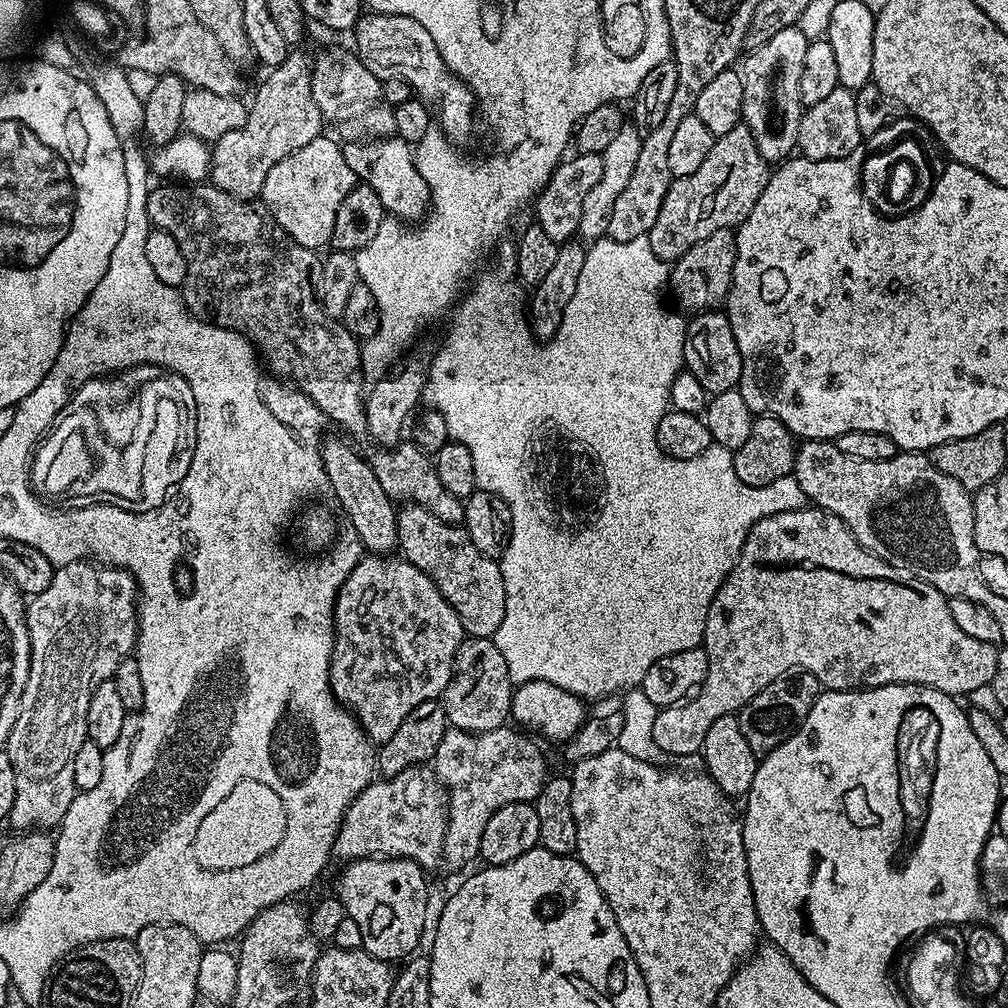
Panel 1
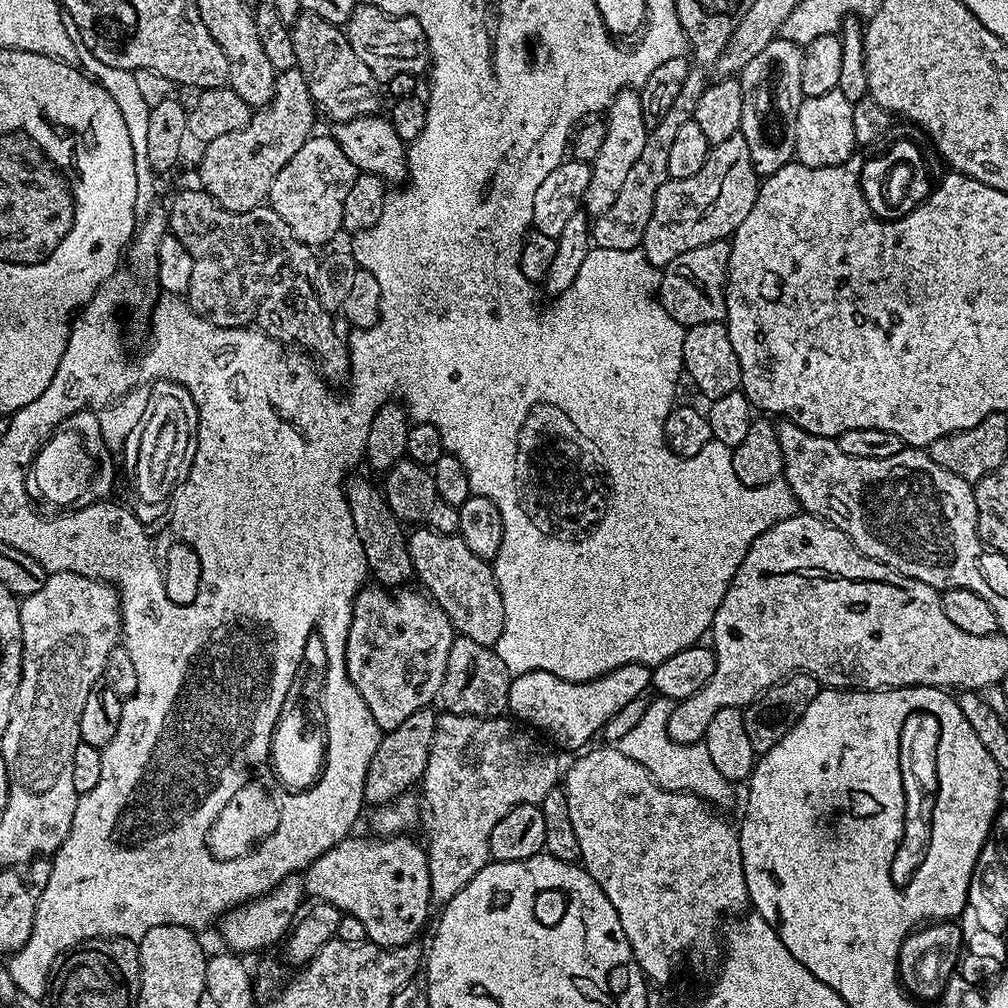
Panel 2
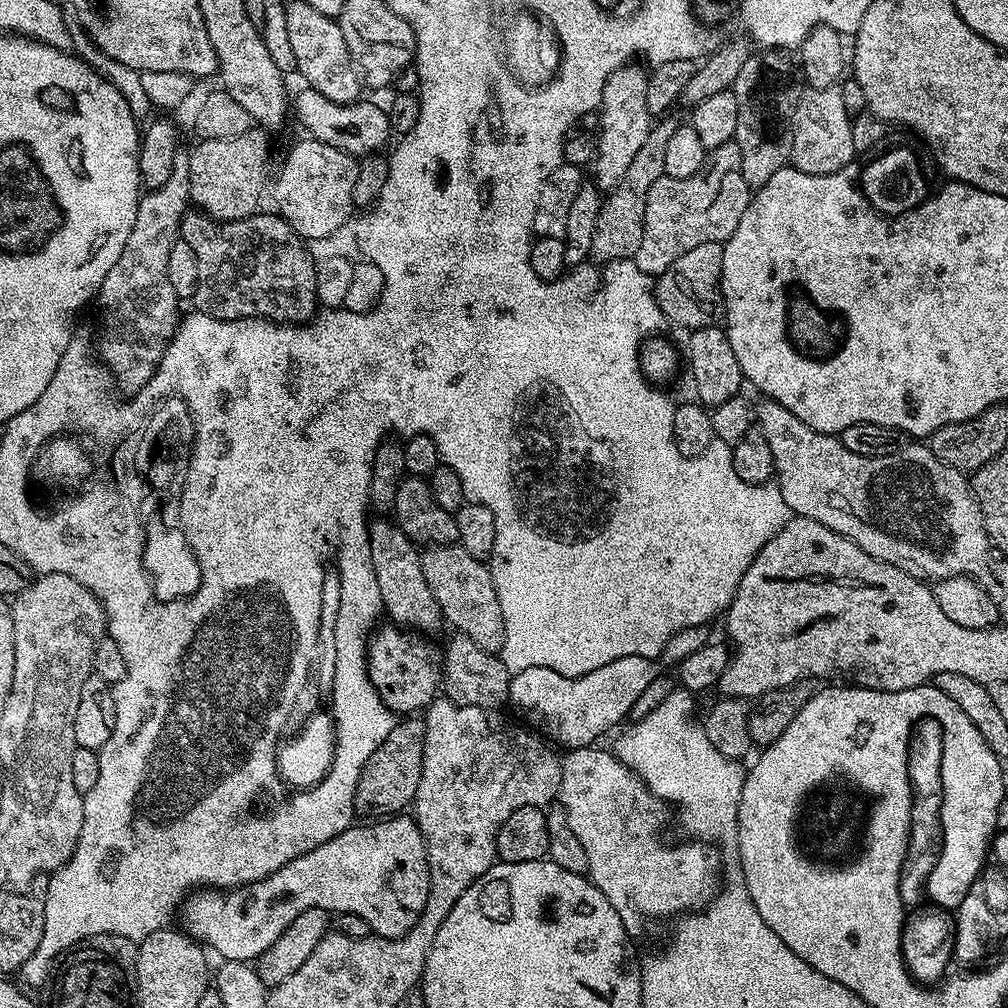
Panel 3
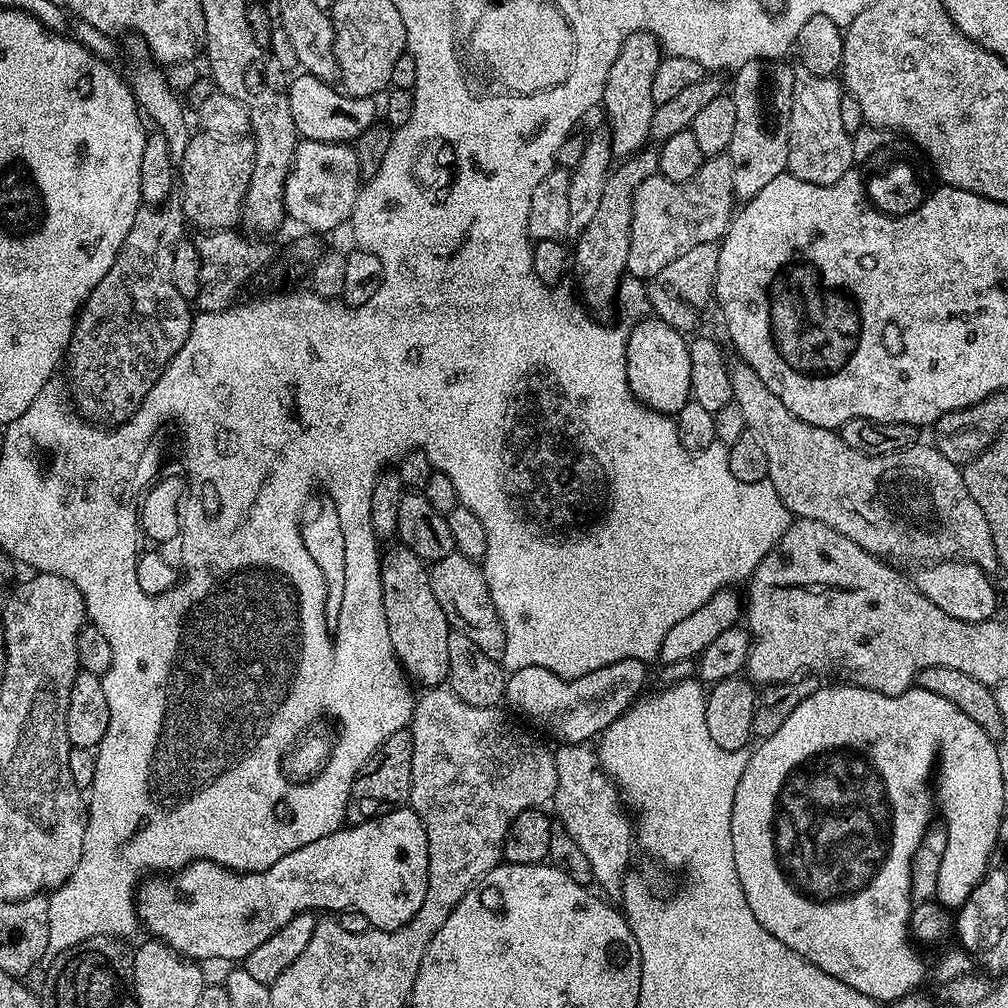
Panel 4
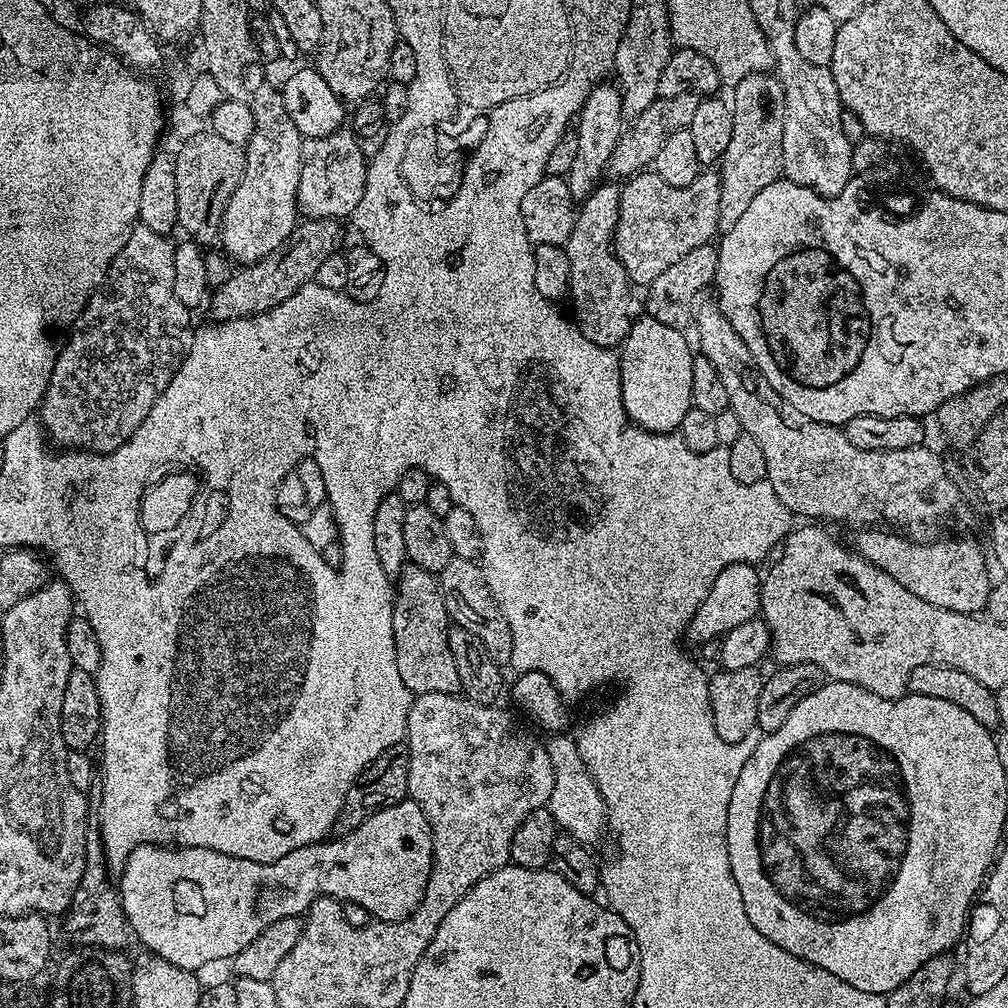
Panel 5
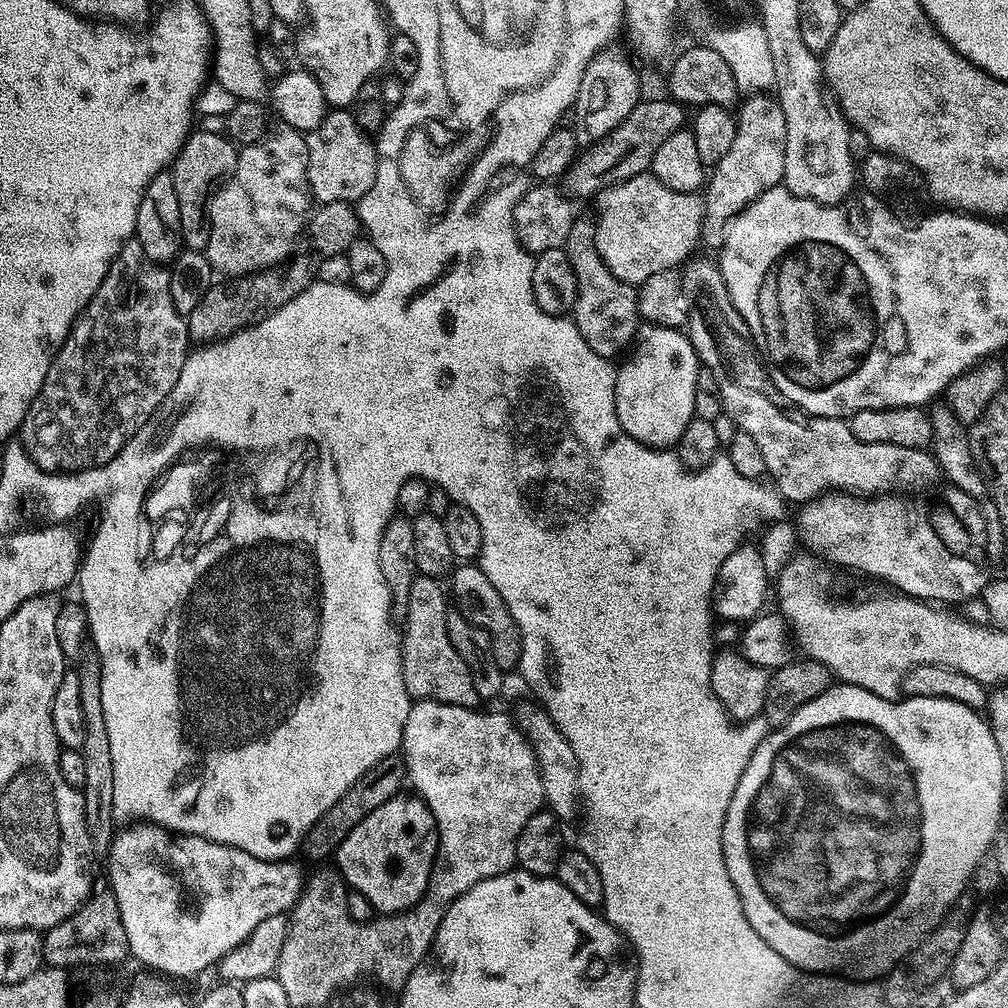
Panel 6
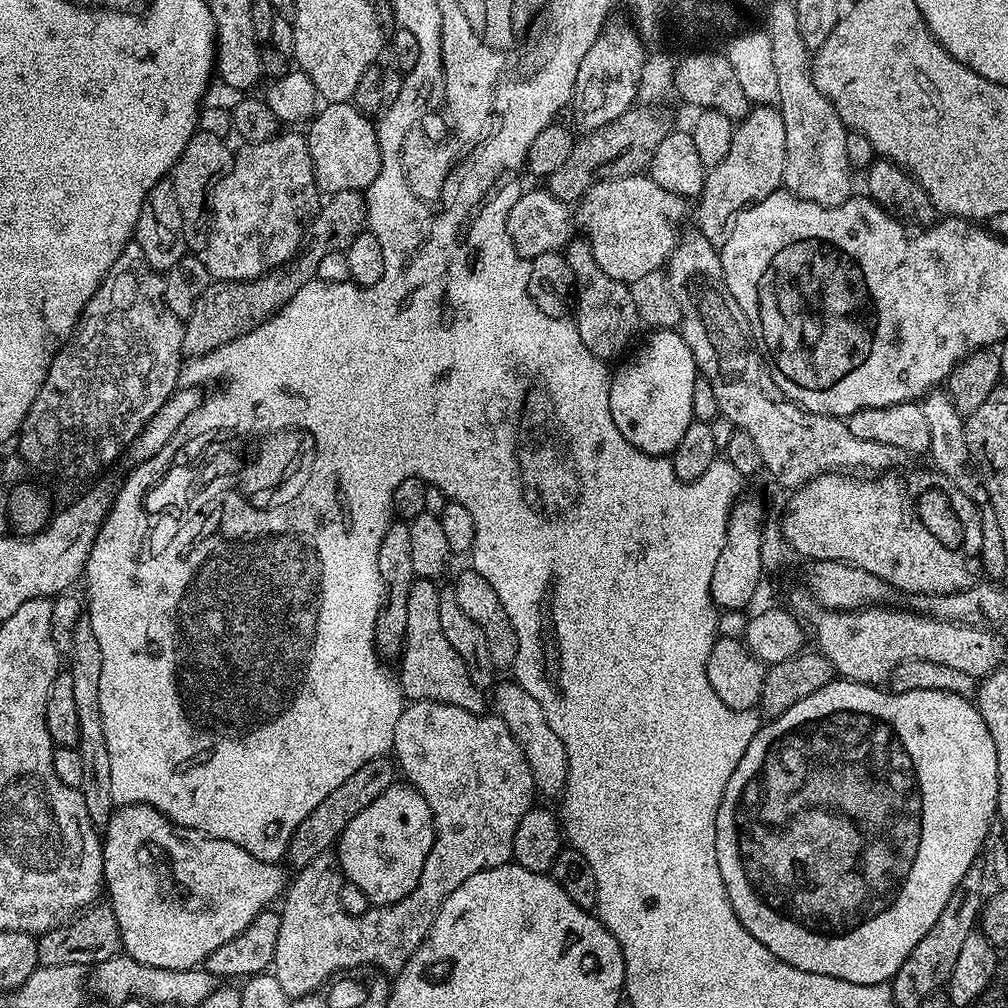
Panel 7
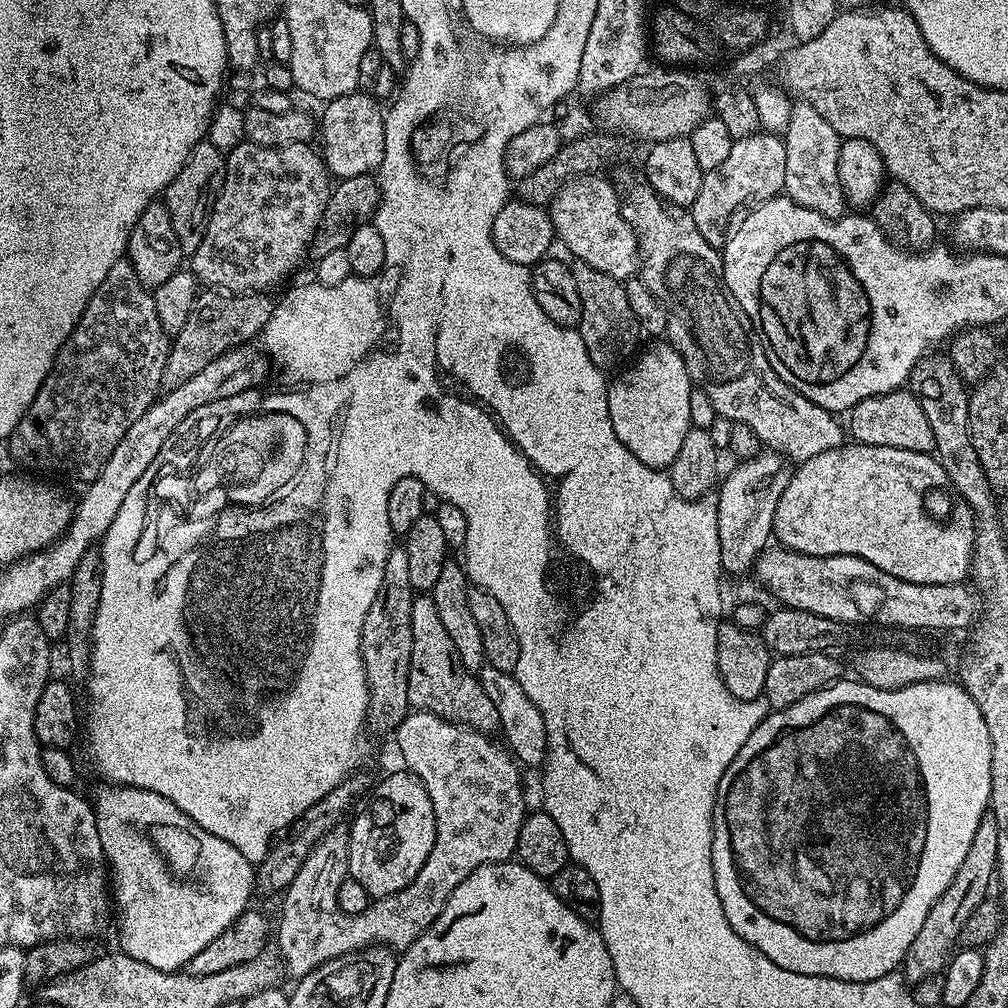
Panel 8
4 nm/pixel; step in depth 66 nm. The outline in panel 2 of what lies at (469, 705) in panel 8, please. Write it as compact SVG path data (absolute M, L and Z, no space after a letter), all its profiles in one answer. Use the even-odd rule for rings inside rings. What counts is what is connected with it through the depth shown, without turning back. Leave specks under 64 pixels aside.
M352 478L347 481L344 493L354 518L356 533L362 542L362 550L366 554L369 573L378 584L389 590L407 585L414 576L408 553L408 532L394 510L390 510L383 491L377 485L375 488L368 480Z

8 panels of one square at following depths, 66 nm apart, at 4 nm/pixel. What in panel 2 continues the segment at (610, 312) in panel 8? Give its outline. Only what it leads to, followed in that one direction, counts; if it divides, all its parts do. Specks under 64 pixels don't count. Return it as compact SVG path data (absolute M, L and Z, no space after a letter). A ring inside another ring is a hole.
M689 71L686 82L682 82L682 90L678 90L678 98L670 102L670 106L660 115L648 129L646 146L642 154L634 161L634 166L627 173L623 181L622 190L618 192L618 198L605 213L595 217L591 221L590 231L597 248L609 248L610 250L639 249L644 242L646 222L650 222L650 214L654 210L654 194L658 194L658 186L662 186L668 179L668 155L670 146L680 127L687 120L691 120L694 114L694 106L698 106L698 98L702 98L706 87L706 80L696 73Z

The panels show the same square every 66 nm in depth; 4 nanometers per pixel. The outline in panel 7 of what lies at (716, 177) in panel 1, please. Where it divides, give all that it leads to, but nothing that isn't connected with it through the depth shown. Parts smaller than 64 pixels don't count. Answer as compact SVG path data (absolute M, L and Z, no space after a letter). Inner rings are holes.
M635 174L626 177L614 177L608 180L600 180L586 189L584 196L579 201L580 213L575 213L574 220L577 225L584 227L583 235L594 254L594 262L610 278L622 280L627 285L632 285L638 278L645 274L661 271L667 265L668 259L672 257L672 252L682 239L680 227L684 224L684 219L689 219L690 204L683 196L670 194L670 190L662 190L658 182L654 182L647 174Z

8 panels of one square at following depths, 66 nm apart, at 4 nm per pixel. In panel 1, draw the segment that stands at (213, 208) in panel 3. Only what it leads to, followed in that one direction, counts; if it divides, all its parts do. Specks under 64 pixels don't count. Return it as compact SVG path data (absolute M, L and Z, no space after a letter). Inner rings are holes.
M300 50L289 51L282 66L271 69L249 105L248 121L242 130L234 130L211 145L211 183L236 200L255 201L266 182L266 174L294 150L302 150L306 142L314 142L325 131L324 115L314 102L313 65Z

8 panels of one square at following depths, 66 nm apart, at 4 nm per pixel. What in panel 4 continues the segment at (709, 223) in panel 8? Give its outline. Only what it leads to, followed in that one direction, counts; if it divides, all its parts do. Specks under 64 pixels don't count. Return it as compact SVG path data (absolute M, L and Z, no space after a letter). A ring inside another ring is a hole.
M755 60L735 69L734 76L736 81L730 84L730 95L736 121L734 138L726 155L734 166L736 199L746 202L788 167L788 117L792 114L792 87L796 74L784 62Z

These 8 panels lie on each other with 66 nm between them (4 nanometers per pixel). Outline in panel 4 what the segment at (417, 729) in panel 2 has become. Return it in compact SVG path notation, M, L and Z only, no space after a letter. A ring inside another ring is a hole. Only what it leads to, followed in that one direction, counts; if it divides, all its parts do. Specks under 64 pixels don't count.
M408 730L390 734L390 738L386 738L384 745L368 759L368 763L352 783L346 813L349 825L372 820L375 816L381 816L383 812L393 812L395 808L403 808L409 803L413 745Z

